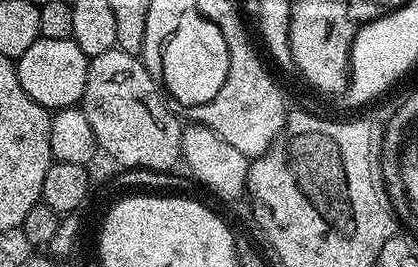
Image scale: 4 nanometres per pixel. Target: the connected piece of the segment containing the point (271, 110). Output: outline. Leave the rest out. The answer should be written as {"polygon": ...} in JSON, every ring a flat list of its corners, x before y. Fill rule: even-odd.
{"polygon":[[233,44,233,68,229,84,223,88,219,100,209,108,189,115,192,123,208,126,221,140,233,144,248,160,262,156,273,144,273,140,283,131,288,107,283,107,283,94,277,83,271,79,269,71,263,67,260,55,253,44]]}

